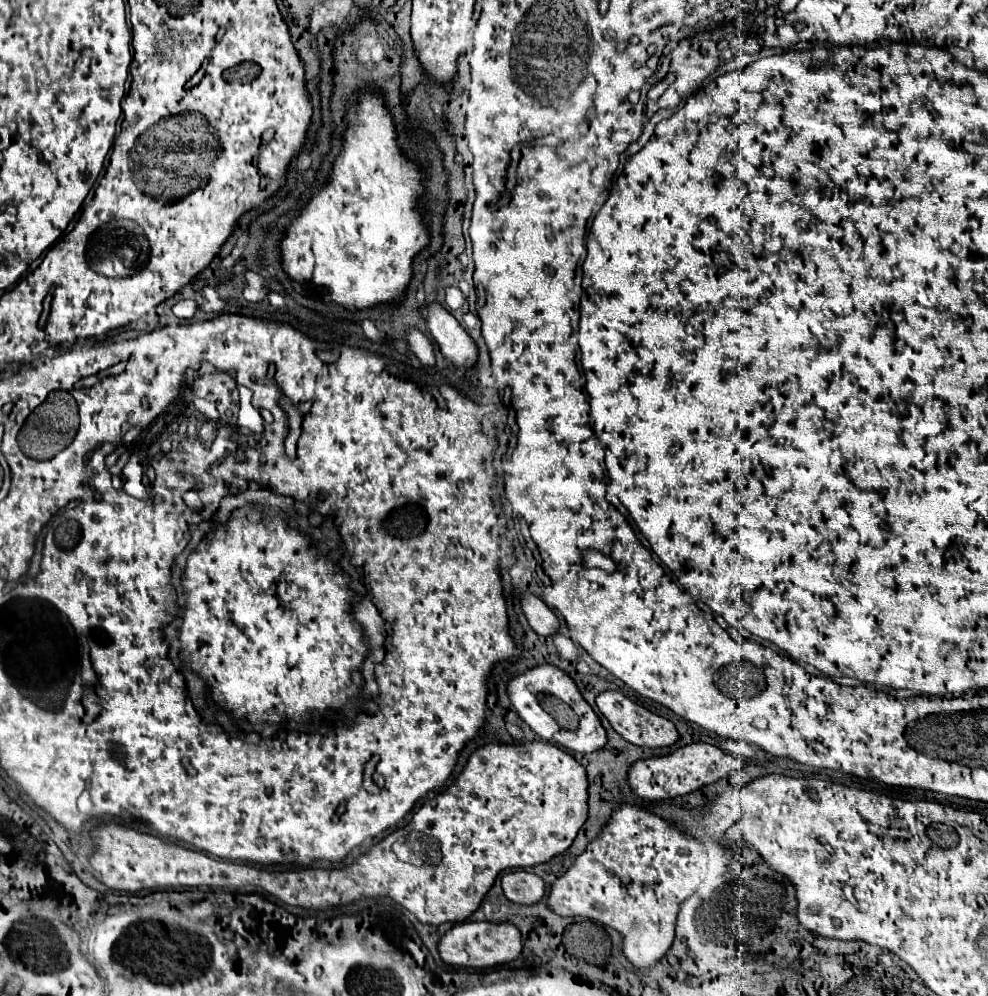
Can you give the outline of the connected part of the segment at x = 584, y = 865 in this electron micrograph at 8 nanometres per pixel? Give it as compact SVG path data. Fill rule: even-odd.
M622 805L616 813L612 813L600 837L592 841L586 847L586 851L576 859L572 869L568 869L562 877L554 881L554 885L550 887L548 903L562 917L580 915L600 921L602 925L614 927L624 935L624 949L622 949L624 957L636 969L650 969L672 945L678 905L686 897L690 897L696 891L696 887L702 883L702 875L704 875L702 859L710 859L706 845L686 837L670 823L662 821L660 817L644 809Z

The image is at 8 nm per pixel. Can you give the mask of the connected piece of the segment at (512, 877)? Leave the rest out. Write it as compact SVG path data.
M506 873L504 875L504 893L512 903L532 905L532 903L538 903L544 897L546 885L538 875Z

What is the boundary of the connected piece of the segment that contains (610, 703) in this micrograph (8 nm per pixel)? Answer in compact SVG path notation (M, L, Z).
M604 691L596 697L596 705L602 711L602 715L610 721L610 725L614 727L614 731L618 735L622 735L626 741L640 745L640 747L666 747L666 745L674 745L678 739L676 727L672 721L648 711L642 705L636 705L634 701L630 701L626 695L616 693L616 691Z

